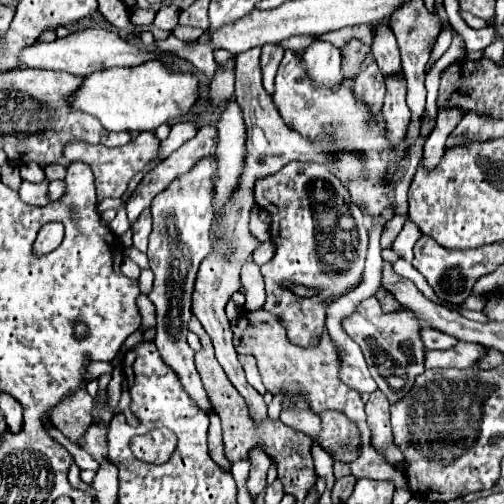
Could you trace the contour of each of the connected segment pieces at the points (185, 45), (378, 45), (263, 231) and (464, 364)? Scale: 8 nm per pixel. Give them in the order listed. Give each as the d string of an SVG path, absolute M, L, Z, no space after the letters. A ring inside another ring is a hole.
M171 34L166 40L156 40L156 46L162 51L177 53L181 59L187 59L197 69L201 69L209 81L215 77L215 71L219 65L215 63L211 45L201 46L197 42L181 41Z
M387 25L377 27L375 41L371 45L371 55L375 57L383 77L395 77L395 75L403 73L395 35L391 33L391 29L387 29Z
M256 205L251 210L249 231L251 231L251 235L253 235L259 243L265 243L265 241L269 239L269 225L263 223L263 221L259 221L259 211L260 209Z
M457 341L455 347L445 351L425 351L425 369L467 369L477 367L477 361L483 357L485 347L483 345L471 345L467 341Z

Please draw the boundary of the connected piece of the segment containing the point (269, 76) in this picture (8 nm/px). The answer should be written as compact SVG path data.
M265 45L263 53L261 53L261 75L263 75L263 87L269 93L269 97L273 97L273 79L279 67L279 61L283 57L283 49L277 45Z

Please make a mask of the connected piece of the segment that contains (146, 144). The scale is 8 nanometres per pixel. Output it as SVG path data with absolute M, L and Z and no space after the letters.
M147 131L147 133L139 133L135 139L131 139L131 143L123 145L123 147L105 147L105 145L89 145L83 141L73 141L67 143L63 149L63 157L67 163L75 163L81 161L85 165L91 165L91 171L95 175L95 189L97 189L97 201L103 201L107 197L121 197L131 181L131 177L141 171L155 155L159 149L159 139L155 137L155 133Z

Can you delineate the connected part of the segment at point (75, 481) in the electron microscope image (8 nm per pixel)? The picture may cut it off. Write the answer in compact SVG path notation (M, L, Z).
M73 463L68 472L68 480L70 484L76 489L80 489L83 491L87 491L88 493L91 493L91 495L93 495L94 502L97 501L97 498L95 497L95 490L90 485L83 483L79 475L80 469L75 463Z

